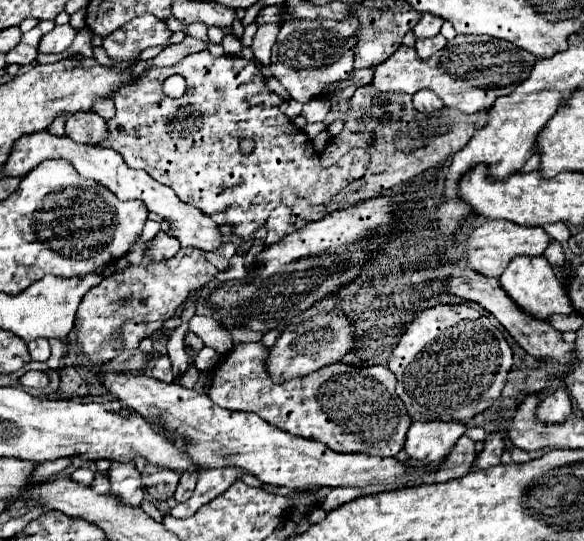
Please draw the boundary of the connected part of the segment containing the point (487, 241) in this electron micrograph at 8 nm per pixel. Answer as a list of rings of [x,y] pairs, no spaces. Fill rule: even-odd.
[[[488,219],[482,225],[474,227],[464,243],[464,261],[468,269],[478,271],[486,277],[500,277],[508,265],[508,261],[516,255],[542,255],[550,237],[542,227],[522,227],[512,221]]]

